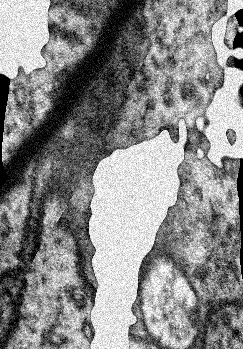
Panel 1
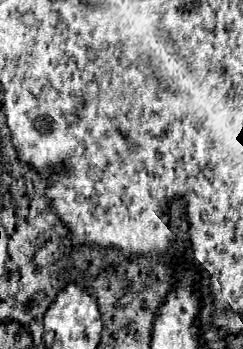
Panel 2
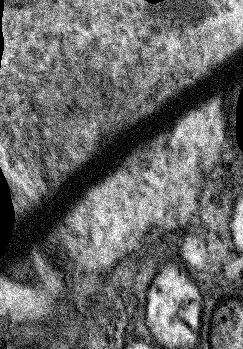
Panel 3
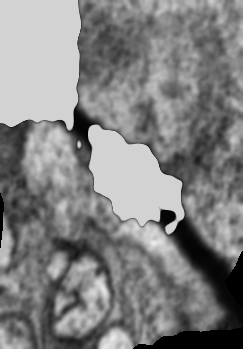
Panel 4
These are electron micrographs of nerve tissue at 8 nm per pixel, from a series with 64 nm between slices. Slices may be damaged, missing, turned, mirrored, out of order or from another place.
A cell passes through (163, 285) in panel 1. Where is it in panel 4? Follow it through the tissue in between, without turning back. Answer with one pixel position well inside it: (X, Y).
(82, 276)

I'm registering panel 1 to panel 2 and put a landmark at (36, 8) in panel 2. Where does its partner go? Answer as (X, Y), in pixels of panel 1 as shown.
(179, 7)

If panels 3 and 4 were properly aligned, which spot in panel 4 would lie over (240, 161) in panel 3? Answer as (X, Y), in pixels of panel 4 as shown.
(7, 178)

